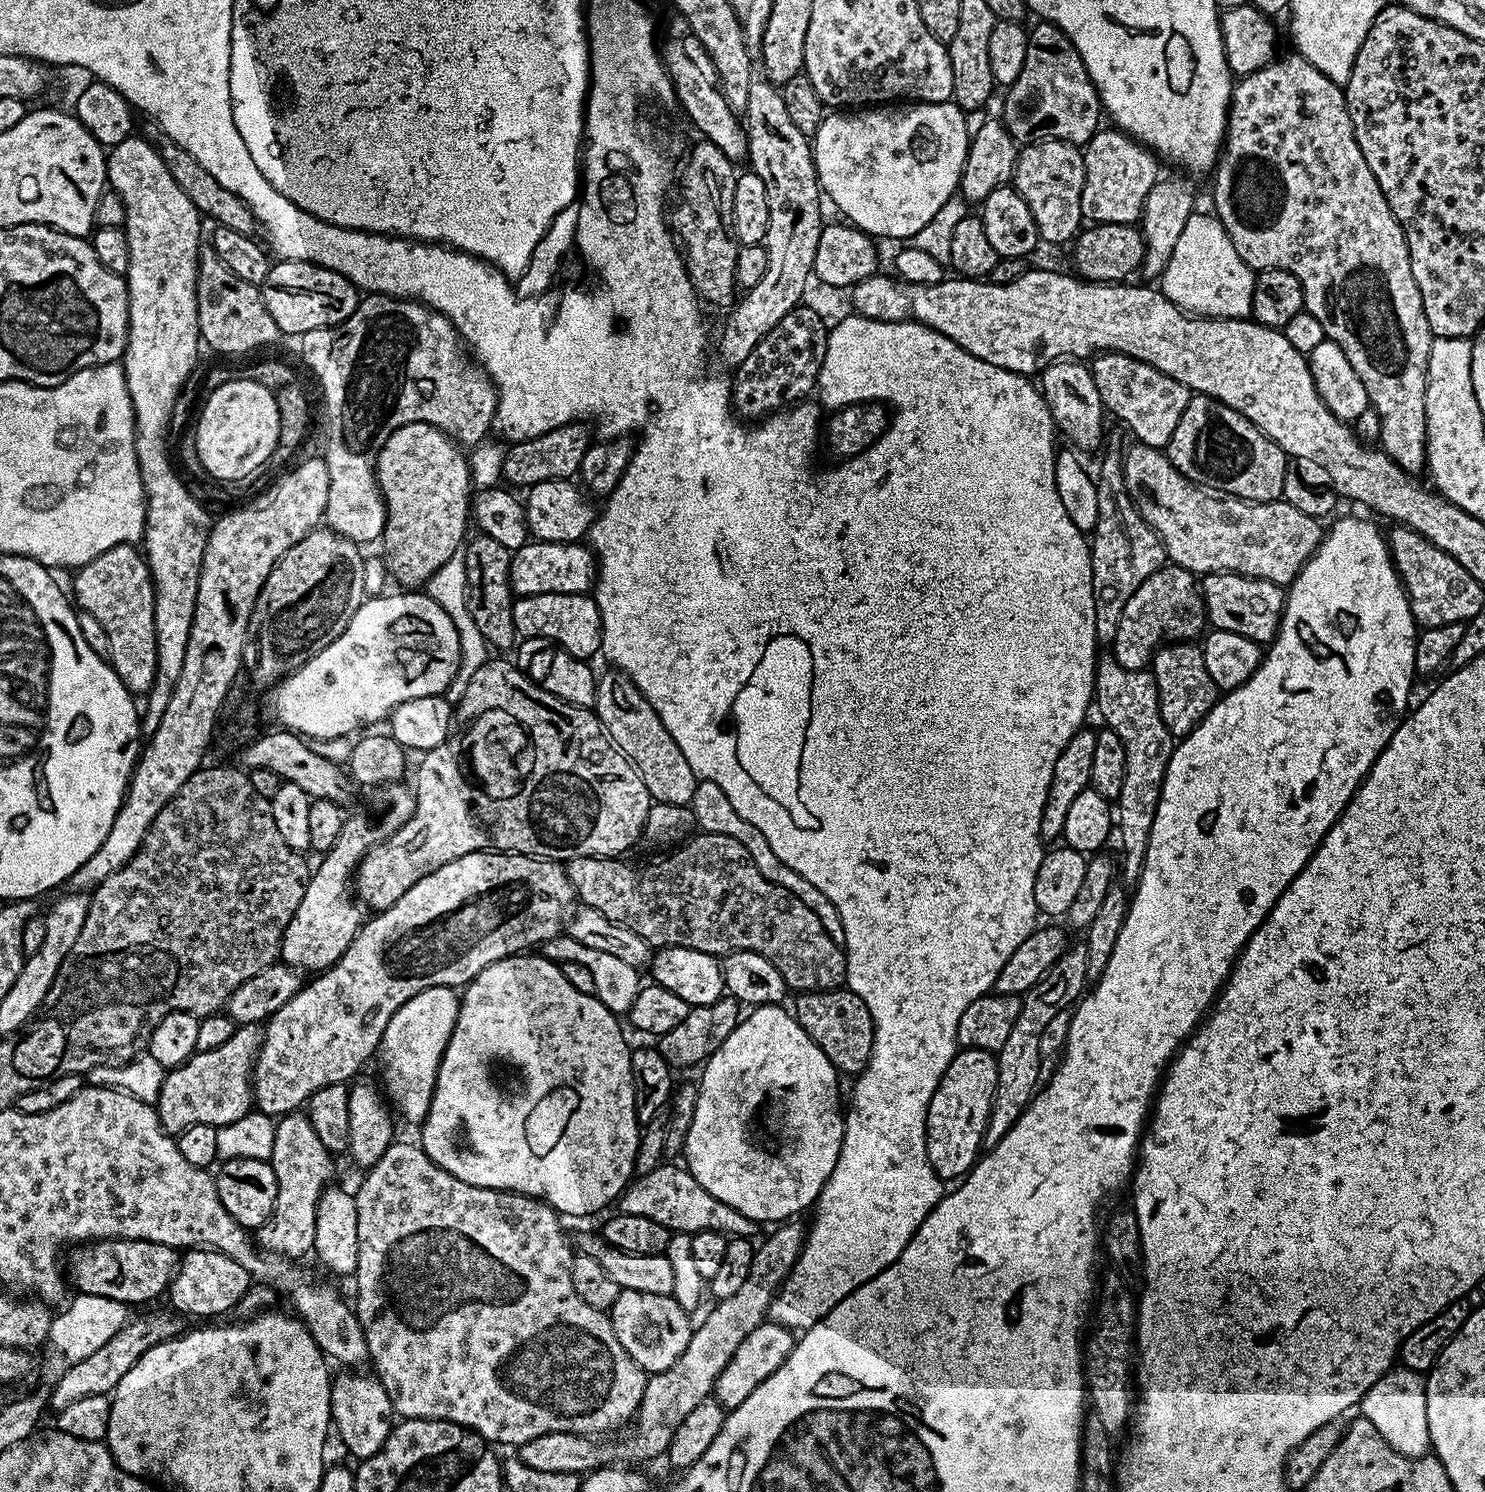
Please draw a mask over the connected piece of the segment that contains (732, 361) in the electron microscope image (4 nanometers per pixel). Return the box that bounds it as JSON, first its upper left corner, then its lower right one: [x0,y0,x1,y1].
[720,78,822,370]

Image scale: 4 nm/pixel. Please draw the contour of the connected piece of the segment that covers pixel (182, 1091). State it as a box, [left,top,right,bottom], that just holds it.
[154,1024,262,1134]

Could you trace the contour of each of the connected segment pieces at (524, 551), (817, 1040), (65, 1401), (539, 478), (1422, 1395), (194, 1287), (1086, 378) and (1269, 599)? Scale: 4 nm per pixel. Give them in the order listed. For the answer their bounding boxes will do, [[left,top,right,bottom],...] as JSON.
[[508,539,598,597],[795,990,872,1074],[49,1309,186,1412],[500,422,590,490],[1358,1366,1432,1456],[166,1248,250,1316],[1038,358,1106,453],[1202,572,1286,646]]

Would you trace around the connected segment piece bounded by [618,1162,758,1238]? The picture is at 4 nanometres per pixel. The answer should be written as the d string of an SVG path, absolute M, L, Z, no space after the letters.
M676 1162L662 1163L654 1170L650 1170L650 1174L646 1174L645 1176L637 1175L629 1183L628 1187L620 1193L618 1197L619 1204L618 1208L620 1212L639 1214L642 1218L654 1218L654 1222L666 1226L671 1233L722 1232L729 1238L734 1236L752 1238L755 1237L754 1234L756 1228L758 1228L757 1221L746 1218L746 1214L742 1214L742 1210L734 1210L734 1206L726 1206L726 1202L718 1202L718 1198L714 1198L714 1194L710 1194L710 1190L706 1190L706 1186L702 1186L692 1177L687 1167L680 1165L679 1168Z

